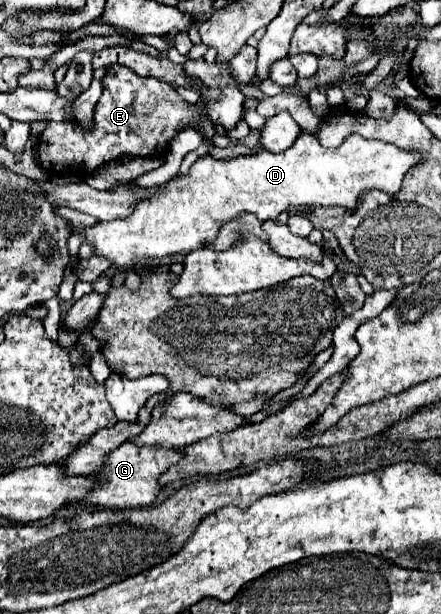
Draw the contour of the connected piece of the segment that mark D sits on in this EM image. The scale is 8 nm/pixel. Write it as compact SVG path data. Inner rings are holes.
M302 133L294 141L294 145L282 153L270 153L258 149L256 155L240 155L224 161L216 161L204 155L190 167L188 175L174 175L170 181L160 185L156 193L136 201L128 217L114 221L98 221L96 225L86 227L84 231L76 229L72 223L68 227L72 233L84 235L84 243L90 243L94 247L94 255L108 259L112 265L120 269L130 269L136 265L144 265L146 261L152 259L164 259L174 253L190 253L206 247L206 243L216 239L222 223L240 213L254 213L260 221L268 221L268 219L276 219L288 207L300 207L300 205L354 207L358 195L366 189L382 189L392 195L400 189L404 173L418 161L420 161L418 153L404 151L392 143L362 139L360 135L350 135L340 147L326 149L318 143L316 137L312 137L310 133Z

